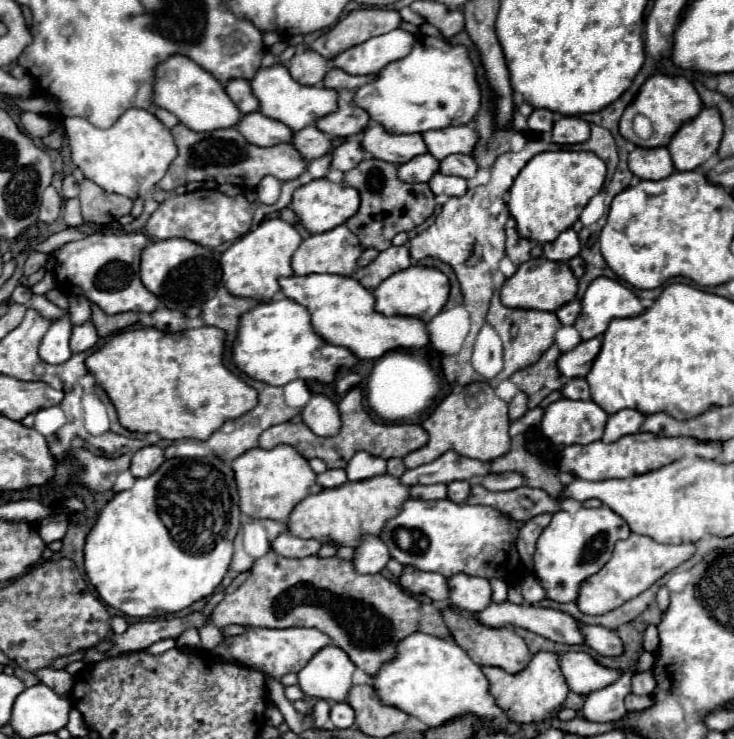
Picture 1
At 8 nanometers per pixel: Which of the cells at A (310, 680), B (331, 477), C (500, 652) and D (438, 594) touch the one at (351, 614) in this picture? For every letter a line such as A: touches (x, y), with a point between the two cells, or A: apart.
A: touches (345, 653)
B: apart
C: touches (445, 623)
D: touches (406, 589)

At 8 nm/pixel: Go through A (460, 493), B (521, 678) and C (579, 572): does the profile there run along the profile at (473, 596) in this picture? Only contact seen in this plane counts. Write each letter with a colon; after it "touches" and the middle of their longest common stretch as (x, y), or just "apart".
A: apart
B: apart
C: apart

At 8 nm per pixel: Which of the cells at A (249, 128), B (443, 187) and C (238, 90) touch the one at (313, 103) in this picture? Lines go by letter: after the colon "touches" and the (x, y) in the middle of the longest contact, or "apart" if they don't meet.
A: touches (278, 120)
B: apart
C: touches (255, 95)

